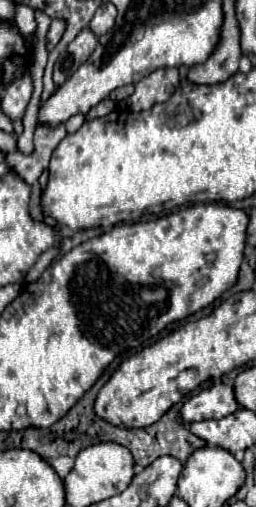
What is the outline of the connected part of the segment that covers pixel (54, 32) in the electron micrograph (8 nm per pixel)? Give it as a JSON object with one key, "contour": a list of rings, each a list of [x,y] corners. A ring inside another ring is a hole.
{"contour":[[[55,18],[55,20],[51,22],[49,32],[47,32],[47,50],[53,50],[53,48],[57,46],[57,42],[59,42],[61,36],[63,36],[63,32],[65,32],[63,22],[59,22],[59,18]]]}

